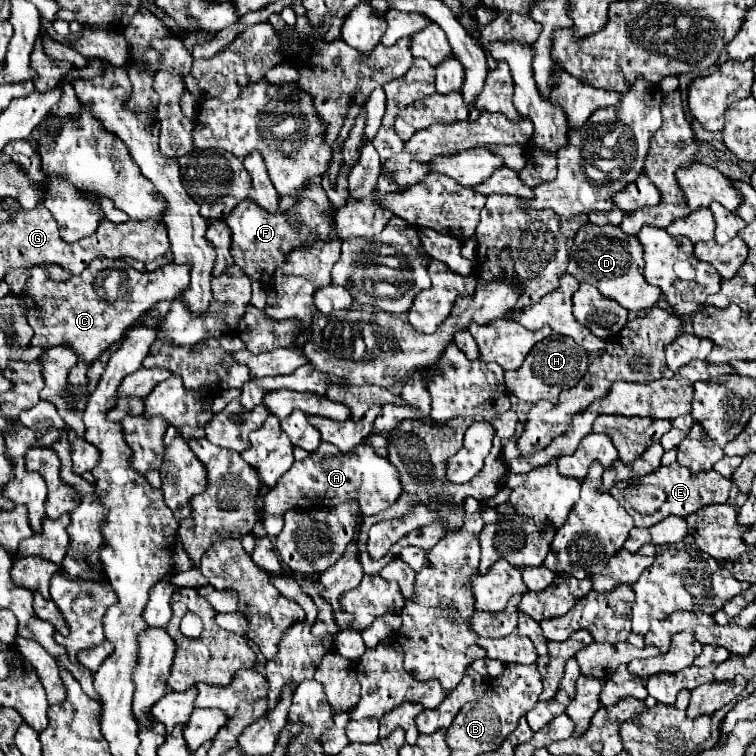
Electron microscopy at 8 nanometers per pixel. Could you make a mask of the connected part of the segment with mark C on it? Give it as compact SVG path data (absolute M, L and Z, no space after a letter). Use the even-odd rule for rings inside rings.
M94 259L78 277L56 281L44 267L32 267L32 275L20 293L26 307L26 321L34 329L32 345L46 351L48 347L56 347L56 343L68 343L80 355L80 363L68 375L68 389L78 399L86 391L86 369L92 359L118 341L124 329L154 303L178 299L190 285L190 269L190 265L172 265L152 273L140 273L120 259Z

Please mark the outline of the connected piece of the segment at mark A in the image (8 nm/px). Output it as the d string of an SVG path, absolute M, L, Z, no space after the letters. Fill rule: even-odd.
M322 443L314 455L308 455L302 463L294 463L286 471L284 479L276 483L264 495L264 527L270 537L276 537L282 527L282 515L288 509L324 509L334 507L336 503L354 501L360 505L364 515L376 515L386 511L402 495L402 485L398 479L398 469L384 457L376 455L370 445L360 445L352 455L340 455L330 443Z

